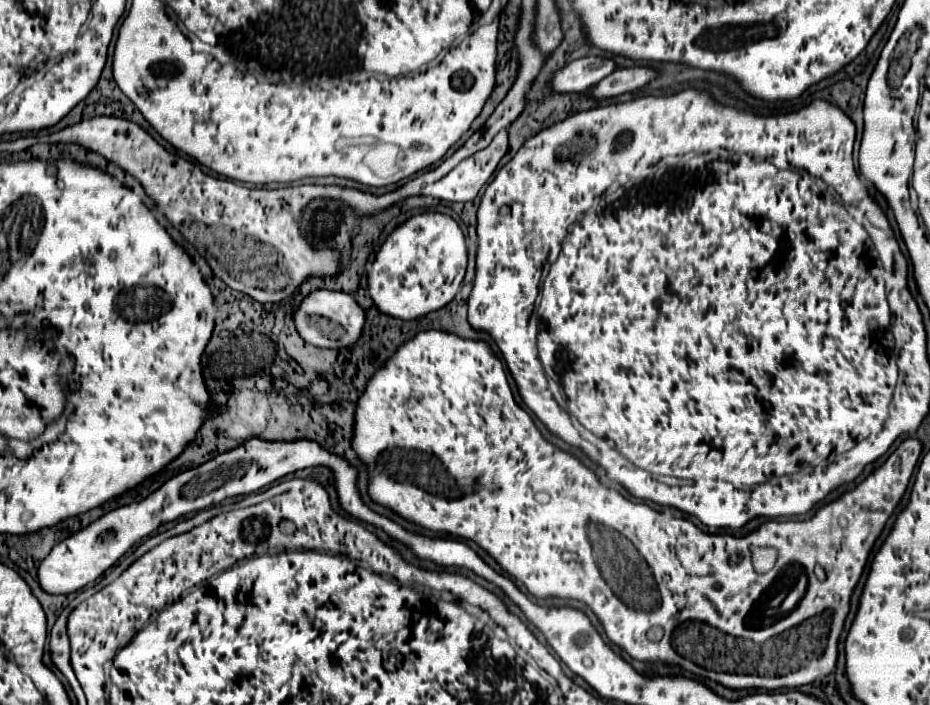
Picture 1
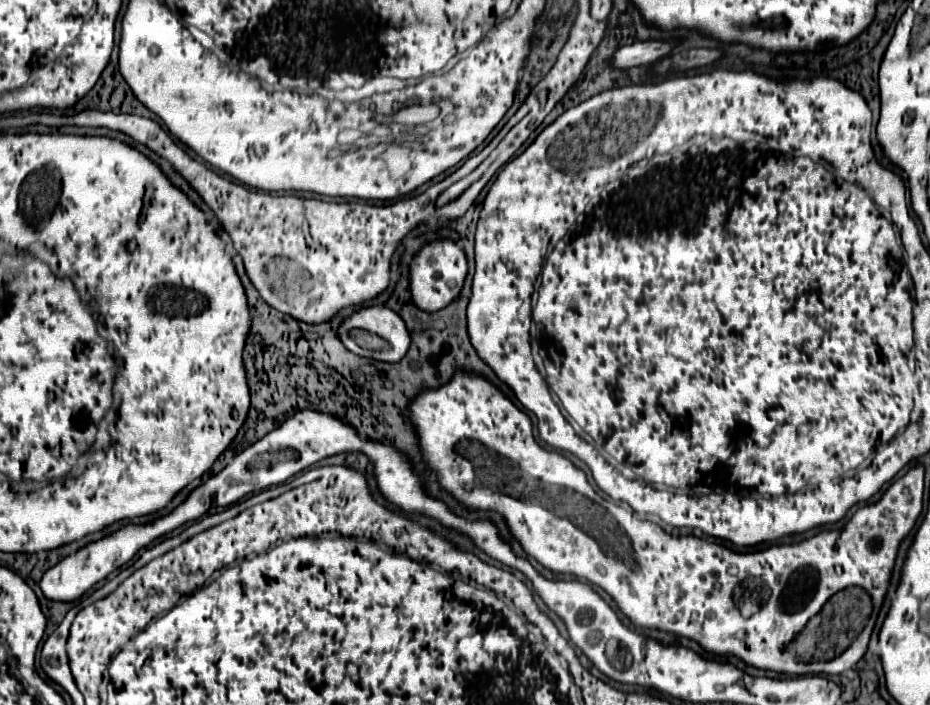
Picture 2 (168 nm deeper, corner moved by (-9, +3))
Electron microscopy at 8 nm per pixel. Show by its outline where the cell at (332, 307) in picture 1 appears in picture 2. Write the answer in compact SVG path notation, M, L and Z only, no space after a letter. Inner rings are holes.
M370 306L370 308L364 308L364 310L352 314L340 326L338 336L350 352L376 360L376 362L390 362L390 364L400 362L412 344L412 338L410 338L410 332L408 332L404 320L388 306Z

